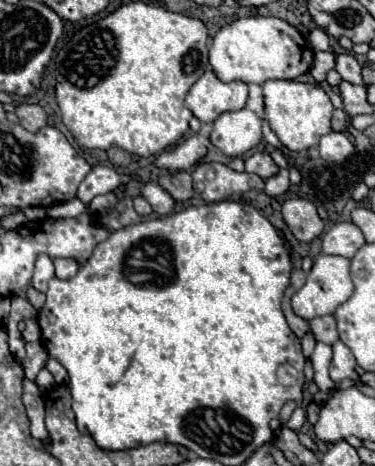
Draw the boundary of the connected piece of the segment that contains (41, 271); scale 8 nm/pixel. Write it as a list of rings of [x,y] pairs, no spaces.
[[[39,256],[37,264],[35,264],[35,274],[31,278],[31,286],[37,292],[47,292],[47,284],[49,280],[55,276],[55,268],[53,268],[53,260],[49,256]]]

